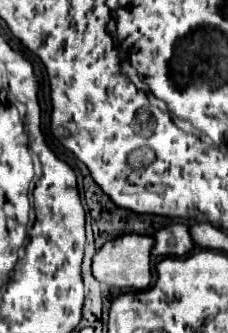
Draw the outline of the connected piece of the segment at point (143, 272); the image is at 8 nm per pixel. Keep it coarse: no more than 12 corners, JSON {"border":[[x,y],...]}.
{"border":[[125,234],[93,256],[95,280],[147,288],[153,238]]}

